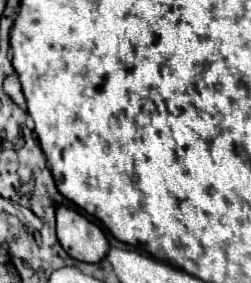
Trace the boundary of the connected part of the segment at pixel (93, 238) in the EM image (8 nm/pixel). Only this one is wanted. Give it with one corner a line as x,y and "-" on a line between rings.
66,205
56,209
56,233
64,251
78,261
98,263
106,257
110,247
106,235
96,223
88,221
80,211

